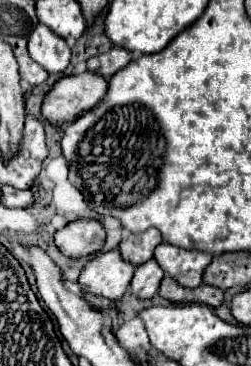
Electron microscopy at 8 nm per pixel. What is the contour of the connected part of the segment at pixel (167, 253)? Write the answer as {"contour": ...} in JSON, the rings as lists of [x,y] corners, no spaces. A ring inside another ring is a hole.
{"contour":[[[160,243],[154,251],[154,259],[182,287],[198,287],[202,283],[202,273],[206,265],[210,265],[212,255],[202,251],[186,251],[174,249],[172,245]]]}

